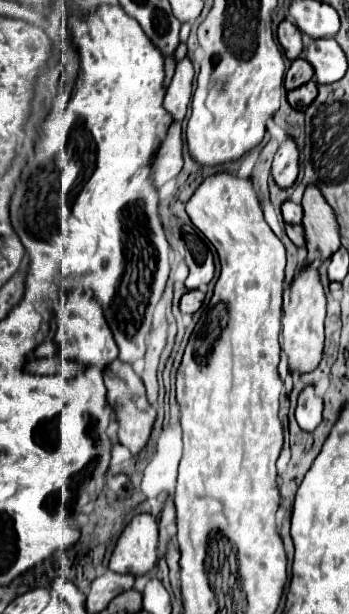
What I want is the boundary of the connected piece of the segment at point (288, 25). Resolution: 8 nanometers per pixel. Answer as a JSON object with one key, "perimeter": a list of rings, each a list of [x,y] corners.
{"perimeter":[[[288,19],[278,25],[278,41],[280,41],[280,45],[284,47],[284,53],[286,53],[286,57],[288,57],[290,61],[298,59],[298,55],[300,55],[302,49],[304,49],[300,29],[298,29],[292,21],[288,21]]]}

